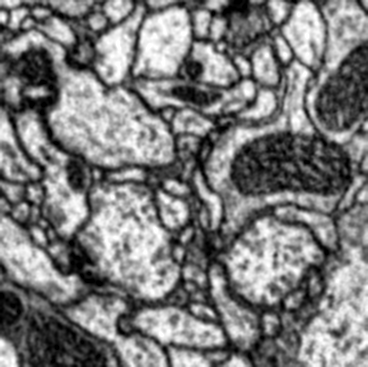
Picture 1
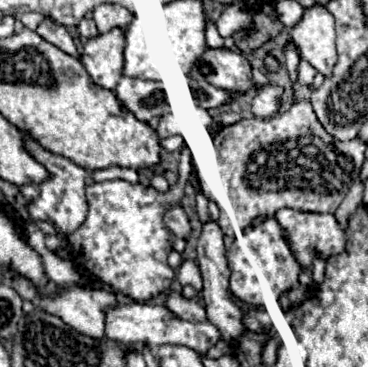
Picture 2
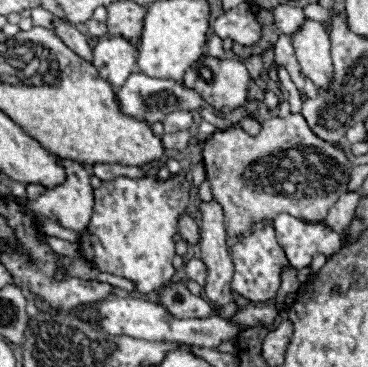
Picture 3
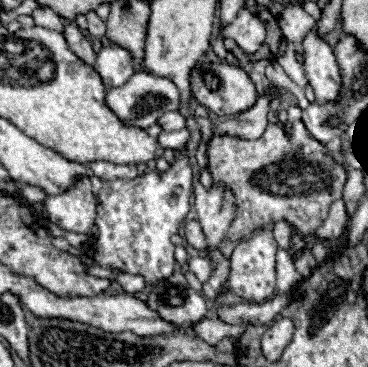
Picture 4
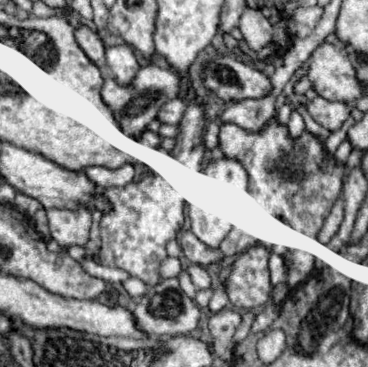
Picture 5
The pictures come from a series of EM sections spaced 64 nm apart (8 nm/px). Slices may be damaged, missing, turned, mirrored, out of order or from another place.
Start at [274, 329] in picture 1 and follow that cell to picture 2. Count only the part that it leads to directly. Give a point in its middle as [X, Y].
[259, 322]

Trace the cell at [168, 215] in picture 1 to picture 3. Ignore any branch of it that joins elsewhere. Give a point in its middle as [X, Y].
[189, 231]

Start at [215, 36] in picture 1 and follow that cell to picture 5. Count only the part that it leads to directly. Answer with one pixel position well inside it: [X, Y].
[257, 29]

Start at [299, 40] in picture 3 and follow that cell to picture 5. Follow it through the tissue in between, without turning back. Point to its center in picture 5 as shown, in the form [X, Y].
[332, 76]

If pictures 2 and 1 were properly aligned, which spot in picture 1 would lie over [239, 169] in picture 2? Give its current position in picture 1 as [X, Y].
[232, 171]

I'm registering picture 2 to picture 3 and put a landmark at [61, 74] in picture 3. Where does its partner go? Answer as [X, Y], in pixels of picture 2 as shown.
[54, 76]

